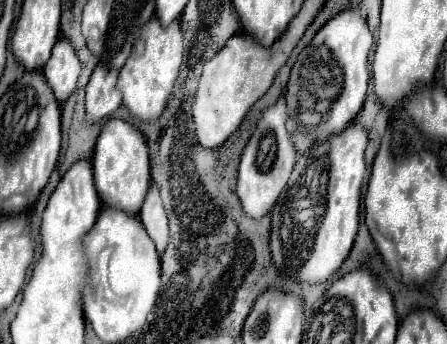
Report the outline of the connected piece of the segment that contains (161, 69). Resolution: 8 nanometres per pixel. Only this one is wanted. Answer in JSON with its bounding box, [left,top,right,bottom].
[118,18,184,122]

